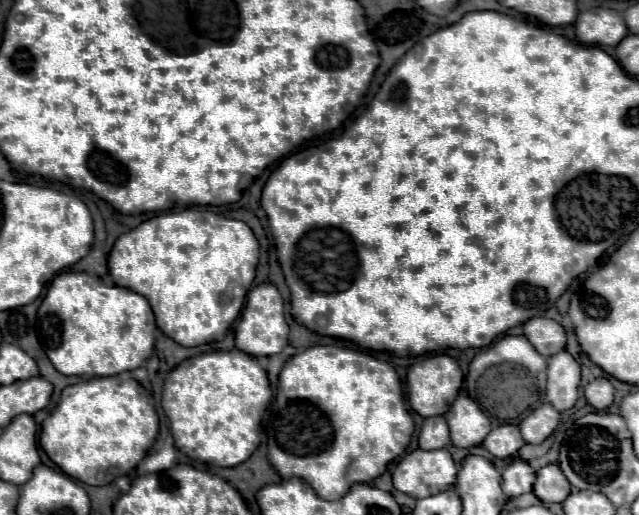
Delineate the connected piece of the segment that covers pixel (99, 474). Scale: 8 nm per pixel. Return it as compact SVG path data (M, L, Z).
M120 376L92 378L88 382L80 382L62 390L58 408L42 422L40 446L50 456L50 460L58 464L62 472L66 472L68 476L90 486L104 486L110 484L116 476L132 472L154 444L156 434L158 414L154 406L148 402L148 392L136 380Z

